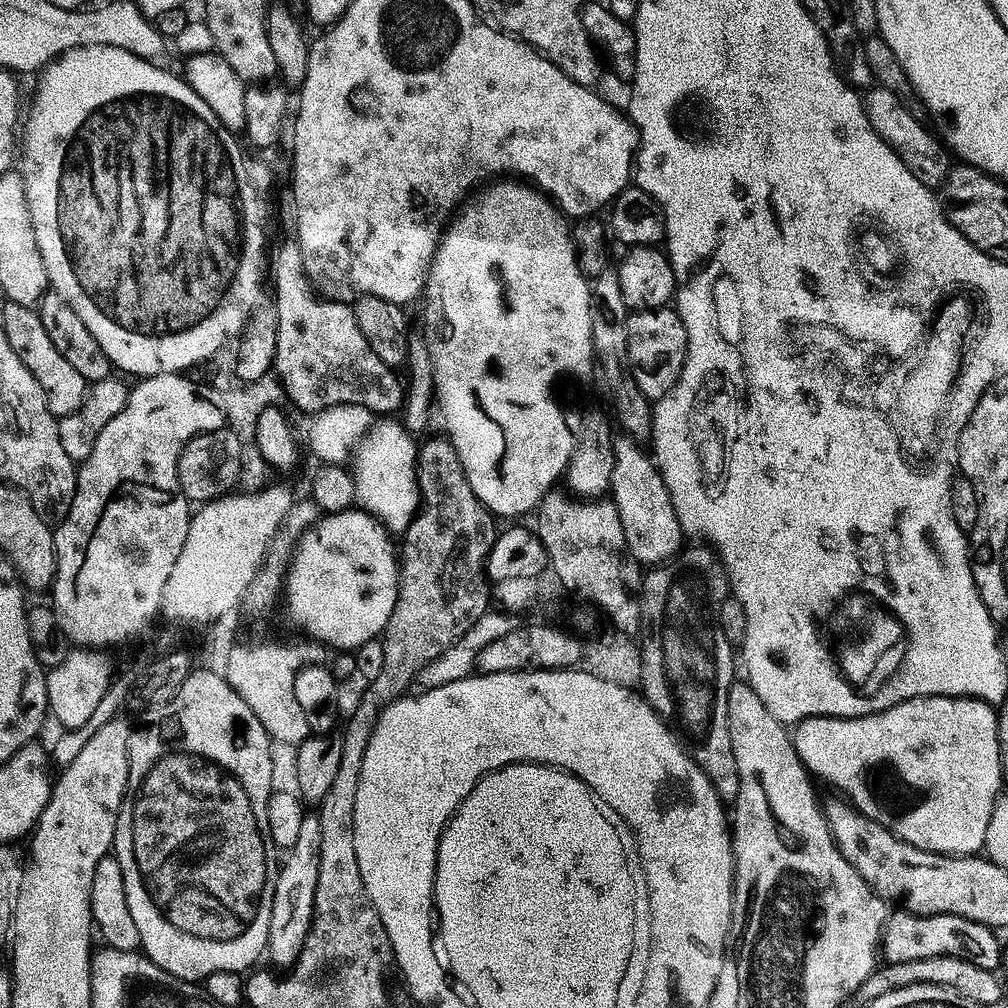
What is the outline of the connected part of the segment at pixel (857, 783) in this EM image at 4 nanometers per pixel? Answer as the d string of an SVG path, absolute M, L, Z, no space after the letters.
M923 696L917 700L907 700L905 704L894 706L873 716L860 716L856 720L838 720L834 716L815 716L801 720L794 728L794 739L798 758L817 781L825 780L832 788L841 792L861 816L873 820L875 824L892 833L897 840L906 842L923 852L937 852L939 856L974 856L984 852L986 830L990 827L990 814L994 814L997 798L1002 795L1006 765L1000 753L1000 717L997 709L975 698L955 696Z

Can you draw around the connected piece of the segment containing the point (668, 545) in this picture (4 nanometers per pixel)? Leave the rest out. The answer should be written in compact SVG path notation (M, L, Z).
M631 438L617 439L610 499L622 517L622 530L626 530L630 555L641 566L659 566L680 555L686 544L686 533L678 522L670 490L656 467L655 459L640 448L643 447Z

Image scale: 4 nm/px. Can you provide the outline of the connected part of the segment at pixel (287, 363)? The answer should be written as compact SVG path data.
M291 243L277 254L274 264L274 307L280 317L274 372L283 385L285 397L311 414L339 404L362 406L380 418L399 413L406 404L406 384L396 377L399 376L397 369L386 366L386 362L374 354L370 342L366 342L366 334L362 334L362 326L358 326L355 307L308 300L300 316L299 302L288 300L288 268L300 270L304 266L299 243Z

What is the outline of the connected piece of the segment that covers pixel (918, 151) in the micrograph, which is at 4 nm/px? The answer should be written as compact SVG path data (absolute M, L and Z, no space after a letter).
M873 87L864 96L864 109L870 118L870 126L874 126L876 133L891 146L894 154L902 158L906 170L910 170L910 174L914 174L914 178L918 178L918 182L926 187L933 190L943 189L944 183L948 181L948 173L954 167L954 160L941 137L933 129L932 133L928 124L918 122L916 113L904 105L898 94L885 88Z

